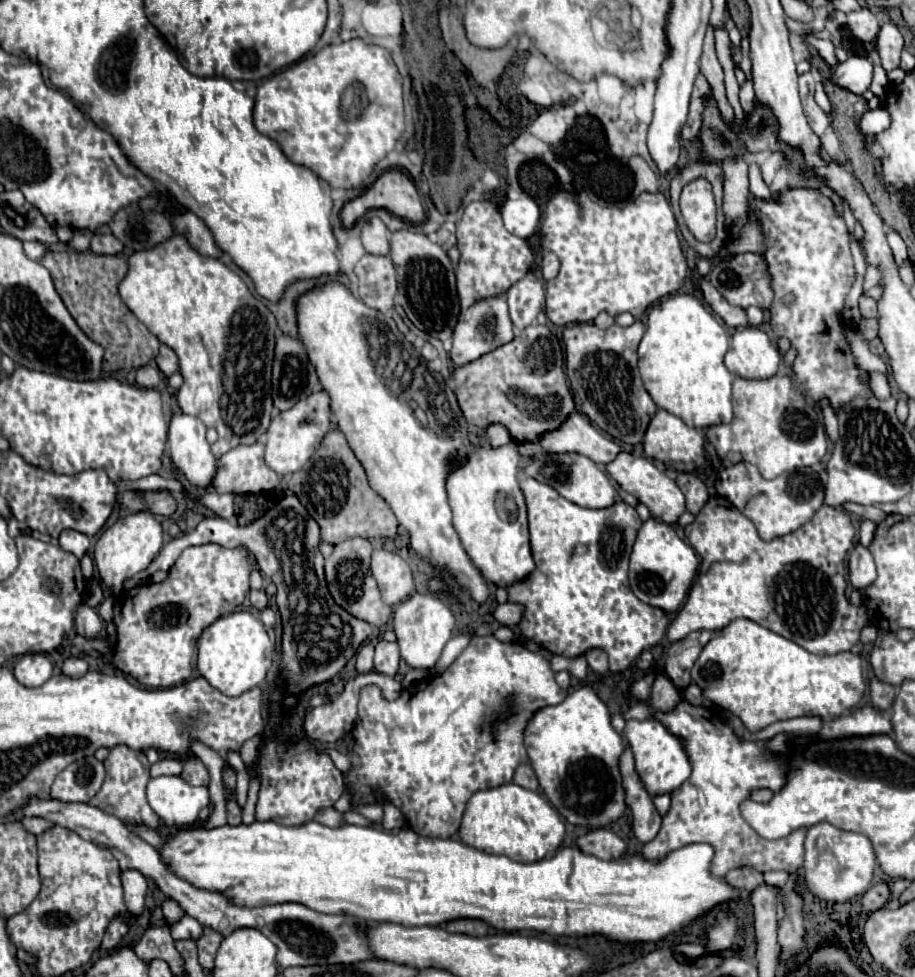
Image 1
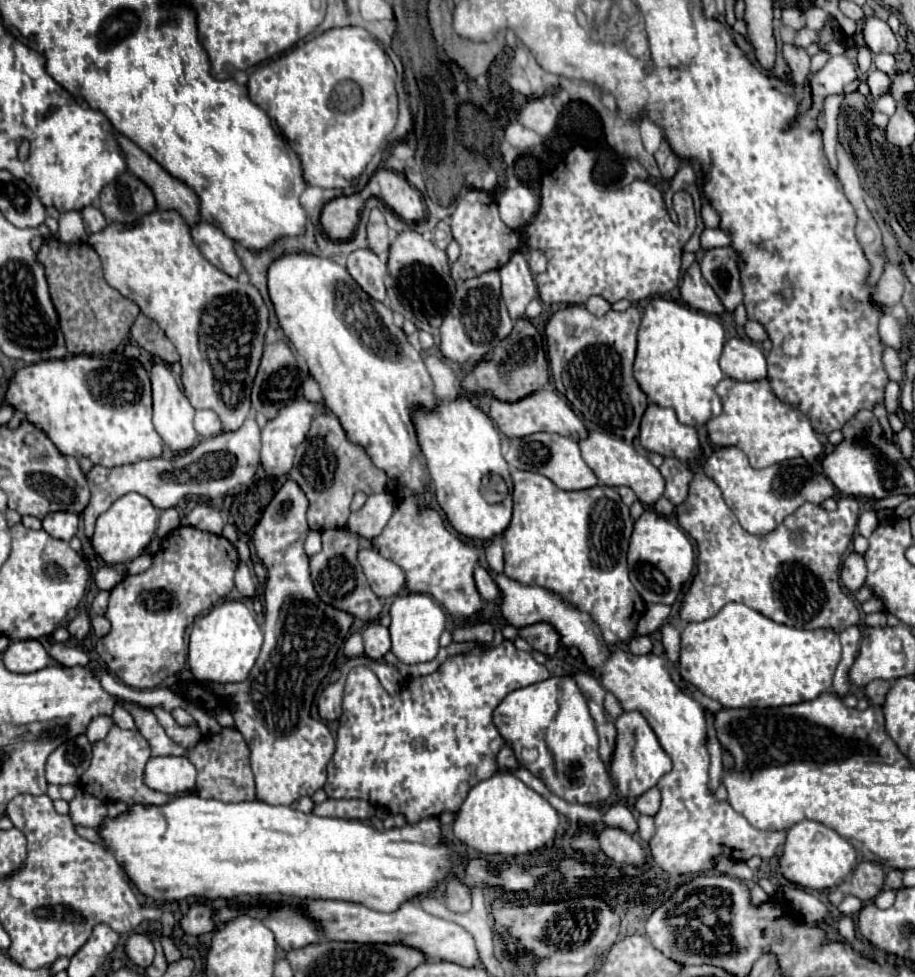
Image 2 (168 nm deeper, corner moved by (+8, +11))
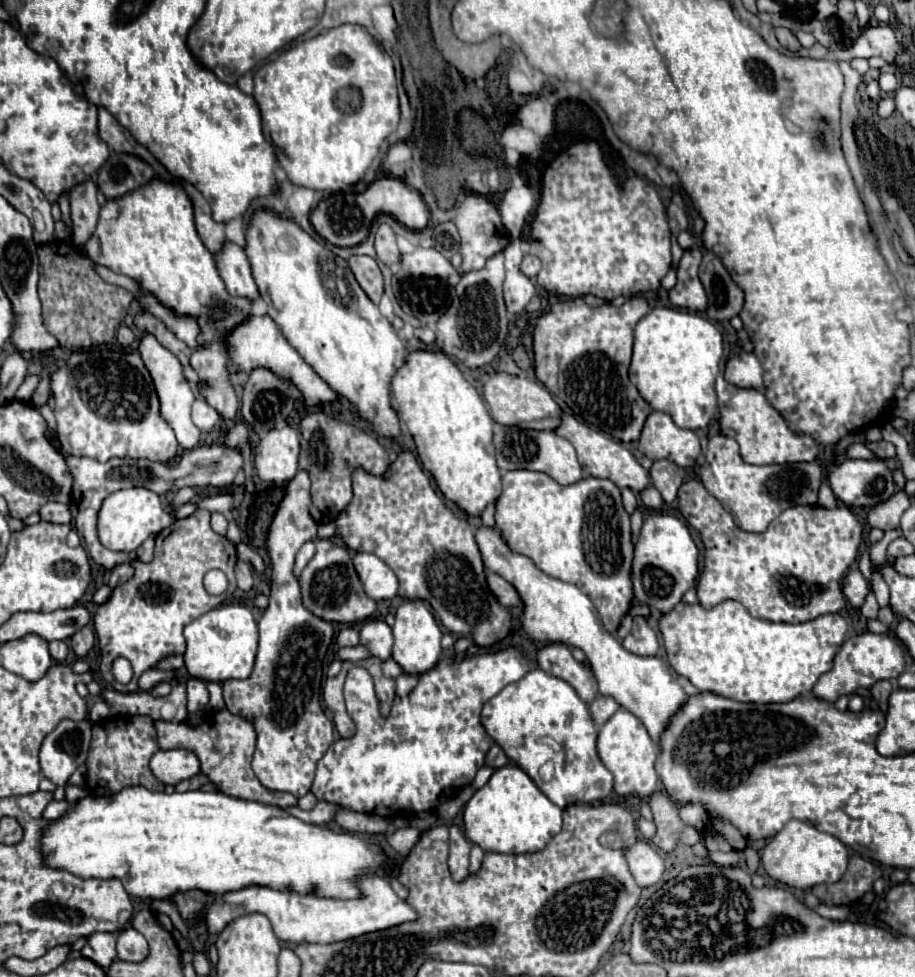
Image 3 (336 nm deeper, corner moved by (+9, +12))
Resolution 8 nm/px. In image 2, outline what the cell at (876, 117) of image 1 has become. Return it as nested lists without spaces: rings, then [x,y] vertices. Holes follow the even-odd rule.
[[[883,94],[881,98],[877,98],[877,100],[875,100],[873,110],[877,110],[877,112],[883,112],[883,114],[891,116],[891,114],[895,112],[895,100],[891,98],[891,94]]]

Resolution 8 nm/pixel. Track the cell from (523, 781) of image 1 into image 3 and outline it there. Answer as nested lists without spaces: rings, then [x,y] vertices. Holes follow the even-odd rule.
[[[492,745],[490,751],[488,751],[488,755],[486,755],[486,765],[498,769],[498,767],[504,767],[508,763],[510,763],[510,759],[506,757],[506,753],[498,745]]]

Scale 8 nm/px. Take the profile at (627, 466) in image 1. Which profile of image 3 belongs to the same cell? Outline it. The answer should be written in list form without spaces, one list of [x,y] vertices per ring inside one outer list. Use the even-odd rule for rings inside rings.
[[[562,413],[560,417],[560,427],[556,427],[554,431],[556,435],[564,437],[566,441],[570,441],[576,449],[576,455],[578,455],[578,463],[584,471],[584,475],[592,475],[592,477],[602,477],[602,479],[610,479],[614,481],[620,489],[622,487],[628,487],[632,491],[642,491],[648,483],[650,483],[650,475],[648,471],[644,471],[640,467],[640,463],[634,459],[634,455],[616,439],[608,437],[606,433],[602,431],[594,431],[590,429],[590,426],[583,421],[577,419],[572,414]]]

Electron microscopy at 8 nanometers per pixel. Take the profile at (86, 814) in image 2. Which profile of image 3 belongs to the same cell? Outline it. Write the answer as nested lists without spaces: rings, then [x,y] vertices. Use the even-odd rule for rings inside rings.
[[[52,801],[46,809],[44,809],[44,817],[46,819],[58,819],[60,815],[64,815],[72,805],[66,801]]]

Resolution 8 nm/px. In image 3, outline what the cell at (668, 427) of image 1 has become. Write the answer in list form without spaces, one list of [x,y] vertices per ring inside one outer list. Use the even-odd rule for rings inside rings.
[[[652,411],[640,435],[640,447],[650,459],[670,459],[680,467],[692,467],[700,455],[700,441],[694,431],[680,429],[670,415]]]

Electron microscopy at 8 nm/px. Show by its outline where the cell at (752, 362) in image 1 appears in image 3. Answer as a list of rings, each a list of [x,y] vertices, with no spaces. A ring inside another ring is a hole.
[[[754,353],[734,355],[726,365],[726,381],[736,387],[752,387],[756,391],[762,389],[762,365]]]

